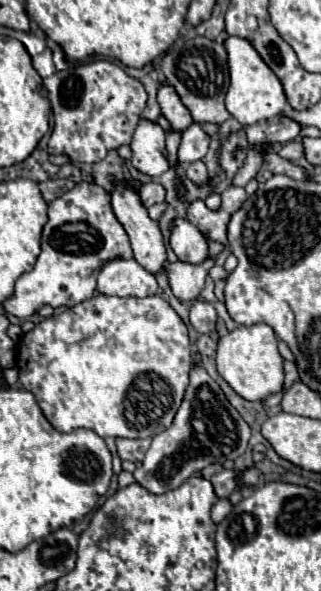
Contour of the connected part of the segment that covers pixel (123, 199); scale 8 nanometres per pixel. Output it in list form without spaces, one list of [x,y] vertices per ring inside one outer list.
[[[112,178],[112,184],[114,184],[114,190],[110,194],[112,196],[112,208],[114,208],[114,214],[116,214],[118,222],[124,226],[126,234],[130,236],[130,244],[132,244],[132,250],[134,250],[134,258],[142,266],[146,266],[146,270],[150,270],[150,272],[162,270],[168,260],[166,260],[166,246],[164,246],[162,234],[160,234],[158,222],[150,220],[146,208],[140,202],[140,196],[138,196],[138,192],[134,188],[128,188],[118,178]]]

